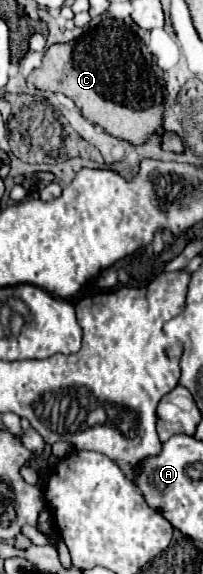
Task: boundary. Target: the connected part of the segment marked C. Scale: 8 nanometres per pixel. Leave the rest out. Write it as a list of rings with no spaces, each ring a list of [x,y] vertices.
[[[104,18],[96,28],[90,28],[80,38],[66,44],[52,44],[44,54],[42,66],[32,72],[30,82],[40,90],[70,96],[90,122],[100,124],[116,138],[144,144],[152,136],[162,136],[162,150],[176,154],[182,154],[184,150],[178,134],[162,130],[166,92],[164,70],[154,62],[144,42],[124,22]]]

